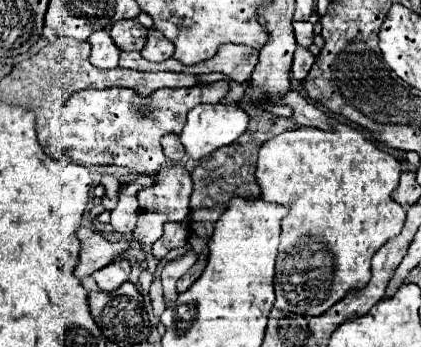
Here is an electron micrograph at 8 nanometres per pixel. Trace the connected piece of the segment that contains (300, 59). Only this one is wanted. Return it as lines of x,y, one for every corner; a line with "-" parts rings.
297,45
295,57
293,57
293,77
297,81
303,81
307,77
307,73
309,73
313,61
315,61
315,55
309,49
305,49
303,45

